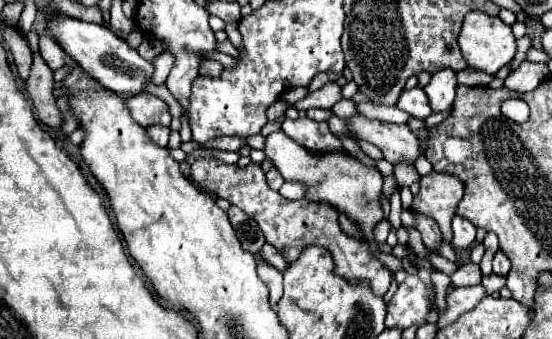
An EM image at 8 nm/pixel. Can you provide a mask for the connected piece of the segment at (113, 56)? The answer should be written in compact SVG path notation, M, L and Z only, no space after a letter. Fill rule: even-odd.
M58 17L48 25L50 37L94 79L98 79L104 87L116 93L142 95L146 85L152 85L152 63L142 59L136 49L132 49L124 39L106 29L104 25L86 23L72 17Z

